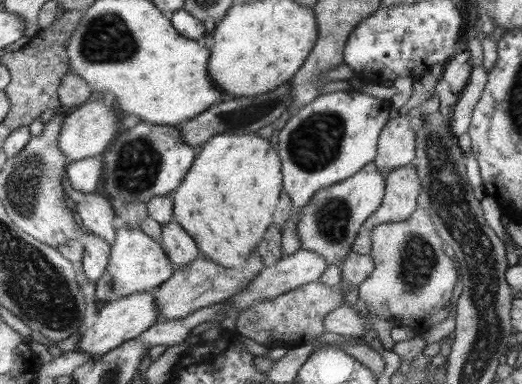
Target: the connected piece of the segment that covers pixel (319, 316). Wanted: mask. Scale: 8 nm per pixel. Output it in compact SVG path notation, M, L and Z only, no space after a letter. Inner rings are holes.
M320 281L302 285L274 299L255 303L241 311L235 320L238 333L259 343L262 350L274 347L292 348L312 342L325 332L324 318L334 308L344 304L342 289L339 286L326 286Z

